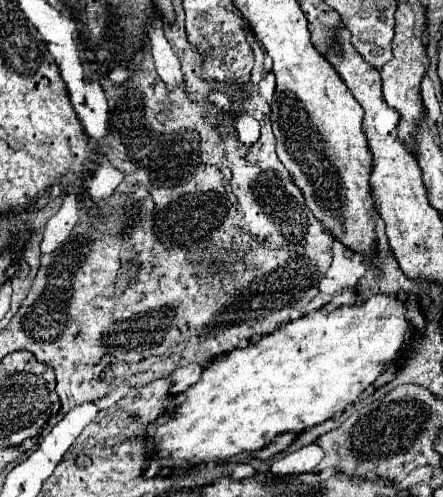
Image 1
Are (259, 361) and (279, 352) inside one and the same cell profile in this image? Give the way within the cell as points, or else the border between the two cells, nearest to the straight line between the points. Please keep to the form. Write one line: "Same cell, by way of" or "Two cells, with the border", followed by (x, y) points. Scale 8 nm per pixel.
Same cell, by way of (268, 354)

